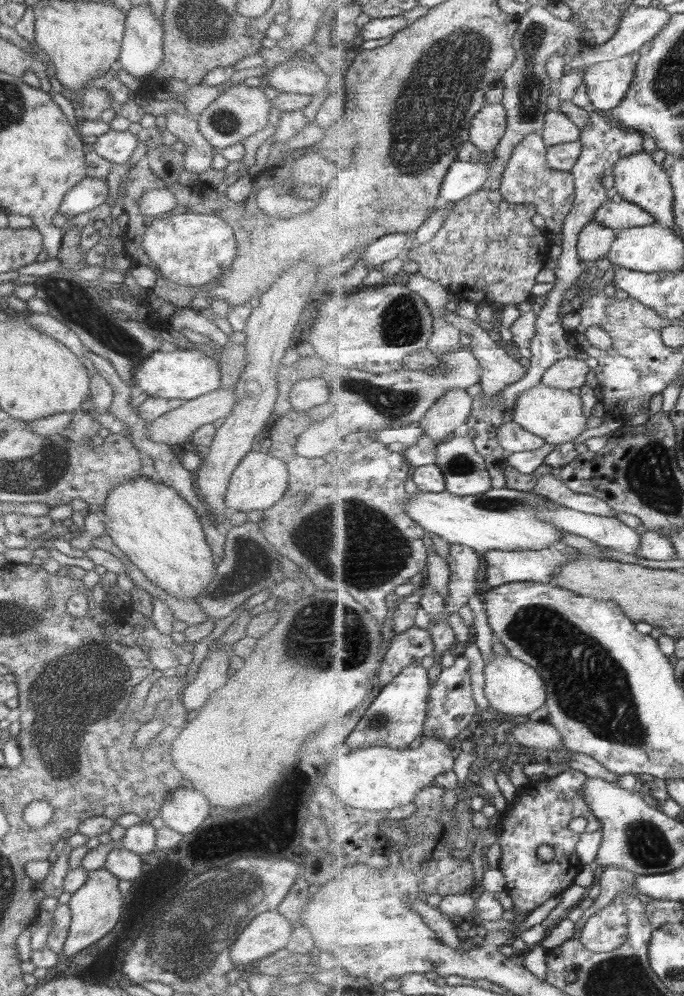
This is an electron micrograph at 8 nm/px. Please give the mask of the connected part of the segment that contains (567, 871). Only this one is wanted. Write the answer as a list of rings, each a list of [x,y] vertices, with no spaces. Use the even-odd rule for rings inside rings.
[[[566,769],[556,777],[544,781],[530,781],[518,788],[518,801],[500,812],[497,833],[501,836],[501,856],[498,867],[507,881],[506,891],[512,899],[515,918],[529,916],[535,908],[543,906],[547,900],[561,896],[575,882],[577,869],[577,845],[581,834],[569,828],[569,822],[579,816],[587,820],[585,831],[597,832],[602,822],[593,814],[584,797],[584,786],[588,776],[580,770]],[[547,844],[553,848],[554,856],[545,862],[537,858],[537,848]]]

